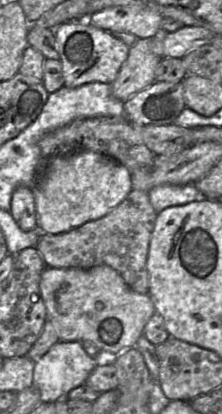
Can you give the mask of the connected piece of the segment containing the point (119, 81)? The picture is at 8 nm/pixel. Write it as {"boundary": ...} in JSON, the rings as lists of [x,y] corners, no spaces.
{"boundary":[[[153,38],[138,39],[130,47],[128,58],[111,84],[112,95],[124,102],[149,87],[155,82],[155,70],[161,60],[153,52]]]}

